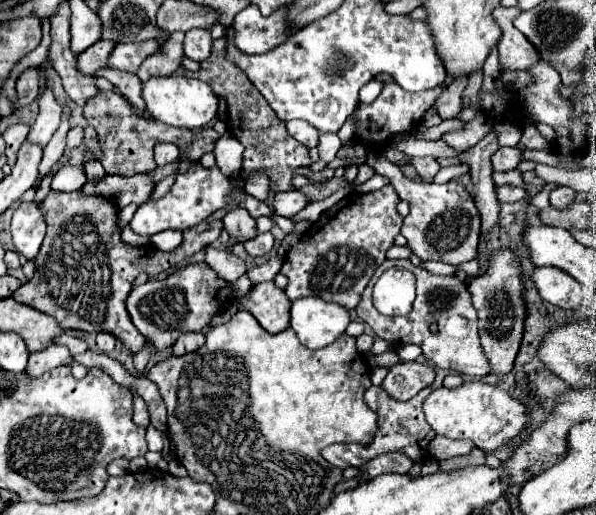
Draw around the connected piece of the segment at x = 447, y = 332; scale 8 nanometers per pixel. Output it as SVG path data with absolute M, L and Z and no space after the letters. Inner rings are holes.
M385 259L375 270L369 281L369 287L363 291L359 305L355 307L359 319L367 323L377 337L391 341L391 343L415 343L423 349L423 355L433 361L441 369L449 369L455 373L465 373L471 377L483 377L489 373L489 361L483 355L483 349L479 345L477 335L477 313L471 305L471 295L467 291L465 281L461 281L457 275L433 275L425 271L423 267L413 267L409 259ZM389 267L405 267L417 277L417 297L413 303L411 313L405 317L387 317L381 315L371 301L371 289L375 281L379 279L385 269Z

